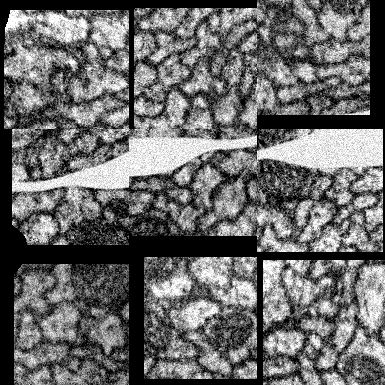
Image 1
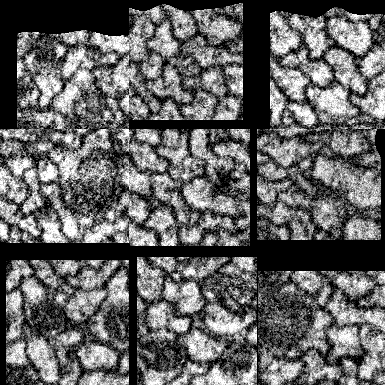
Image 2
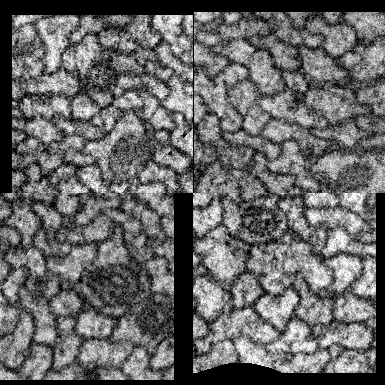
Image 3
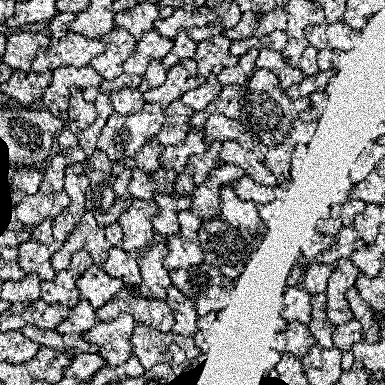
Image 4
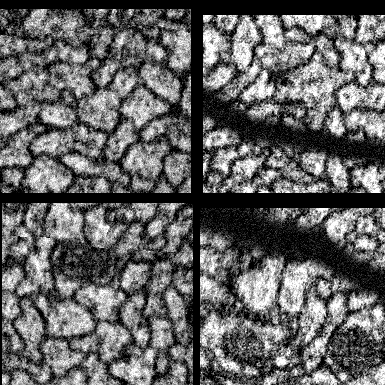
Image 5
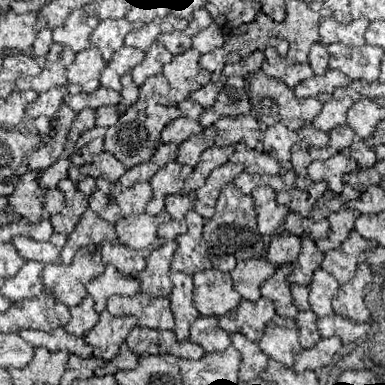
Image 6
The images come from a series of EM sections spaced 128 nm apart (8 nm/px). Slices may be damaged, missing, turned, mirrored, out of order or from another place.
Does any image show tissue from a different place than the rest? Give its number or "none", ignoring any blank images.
none

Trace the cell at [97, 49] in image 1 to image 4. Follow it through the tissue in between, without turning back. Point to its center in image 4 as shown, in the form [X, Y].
[61, 26]

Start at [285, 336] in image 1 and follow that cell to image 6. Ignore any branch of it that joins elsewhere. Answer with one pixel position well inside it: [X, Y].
[248, 276]

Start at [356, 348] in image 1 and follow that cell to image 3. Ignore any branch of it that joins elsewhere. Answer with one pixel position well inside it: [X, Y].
[12, 350]

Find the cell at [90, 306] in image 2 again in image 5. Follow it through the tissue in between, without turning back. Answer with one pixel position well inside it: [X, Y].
[103, 237]

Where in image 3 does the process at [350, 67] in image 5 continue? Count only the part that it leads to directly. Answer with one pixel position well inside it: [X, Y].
[55, 32]

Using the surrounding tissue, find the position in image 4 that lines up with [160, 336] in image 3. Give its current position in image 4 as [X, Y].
[198, 300]

